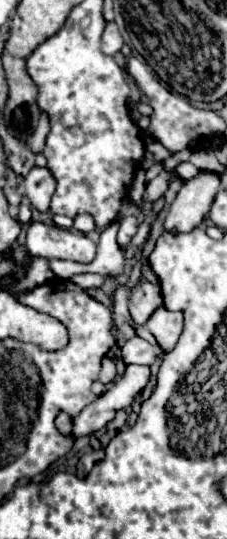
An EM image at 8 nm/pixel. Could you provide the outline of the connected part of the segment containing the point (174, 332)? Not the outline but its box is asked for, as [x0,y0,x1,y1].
[147,304,183,352]

